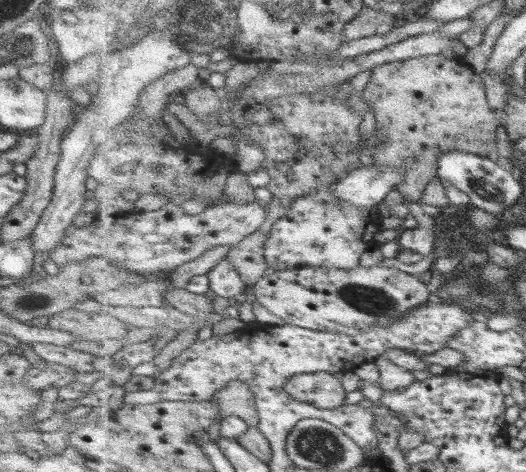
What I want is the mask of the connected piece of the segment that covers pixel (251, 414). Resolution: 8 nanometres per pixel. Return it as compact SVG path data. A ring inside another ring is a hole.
M232 380L213 397L216 398L224 417L237 415L245 420L249 427L258 426L260 414L256 407L256 396L246 382Z

